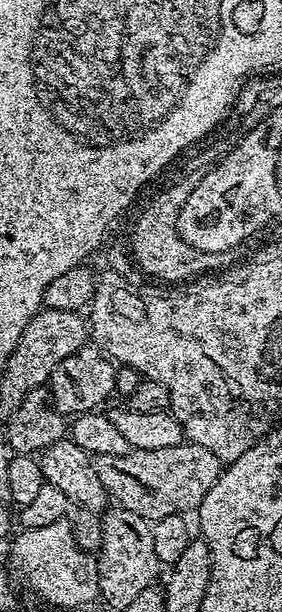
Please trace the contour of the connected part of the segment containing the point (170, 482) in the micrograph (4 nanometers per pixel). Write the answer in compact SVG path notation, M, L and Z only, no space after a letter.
M184 440L173 448L131 450L126 454L100 454L92 457L93 472L107 489L107 497L116 506L137 512L147 522L159 522L165 516L184 516L198 511L201 500L221 473L221 463L209 448Z

